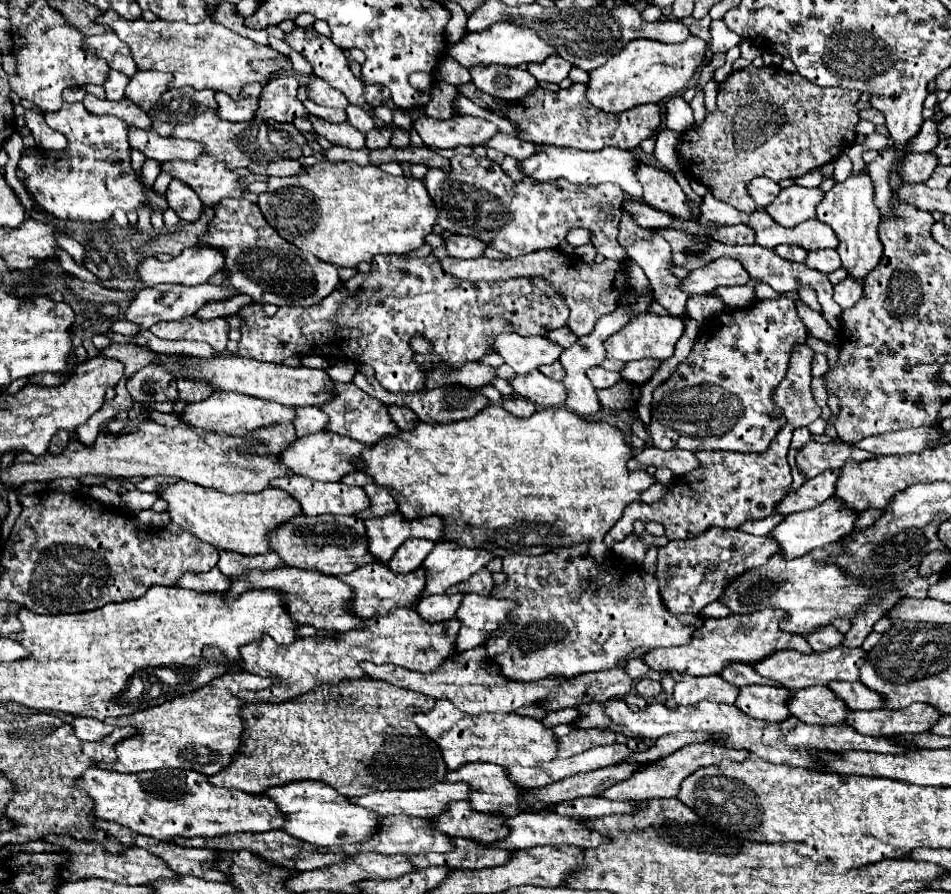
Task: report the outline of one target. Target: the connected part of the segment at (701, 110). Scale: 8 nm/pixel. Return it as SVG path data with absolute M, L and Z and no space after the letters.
M696 85L695 89L696 94L689 105L693 110L695 123L700 124L701 122L703 122L706 114L706 109L704 106L704 92L700 85Z

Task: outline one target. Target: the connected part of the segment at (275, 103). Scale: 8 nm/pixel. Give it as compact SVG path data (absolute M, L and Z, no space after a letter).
M275 76L263 86L255 116L277 122L293 122L295 118L309 116L303 102L297 98L297 88L299 82L293 76Z

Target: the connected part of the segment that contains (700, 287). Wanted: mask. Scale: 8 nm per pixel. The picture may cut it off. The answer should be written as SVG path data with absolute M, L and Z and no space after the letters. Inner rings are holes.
M717 258L715 262L691 270L681 282L679 290L685 294L707 294L717 286L743 286L750 280L745 268L739 264L739 260L731 258Z

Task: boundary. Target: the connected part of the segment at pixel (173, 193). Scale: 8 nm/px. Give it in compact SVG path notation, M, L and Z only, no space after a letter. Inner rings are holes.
M171 180L167 190L167 204L171 210L177 212L181 220L187 220L187 222L197 220L203 208L203 202L197 198L197 194L185 184L181 184L179 180Z

